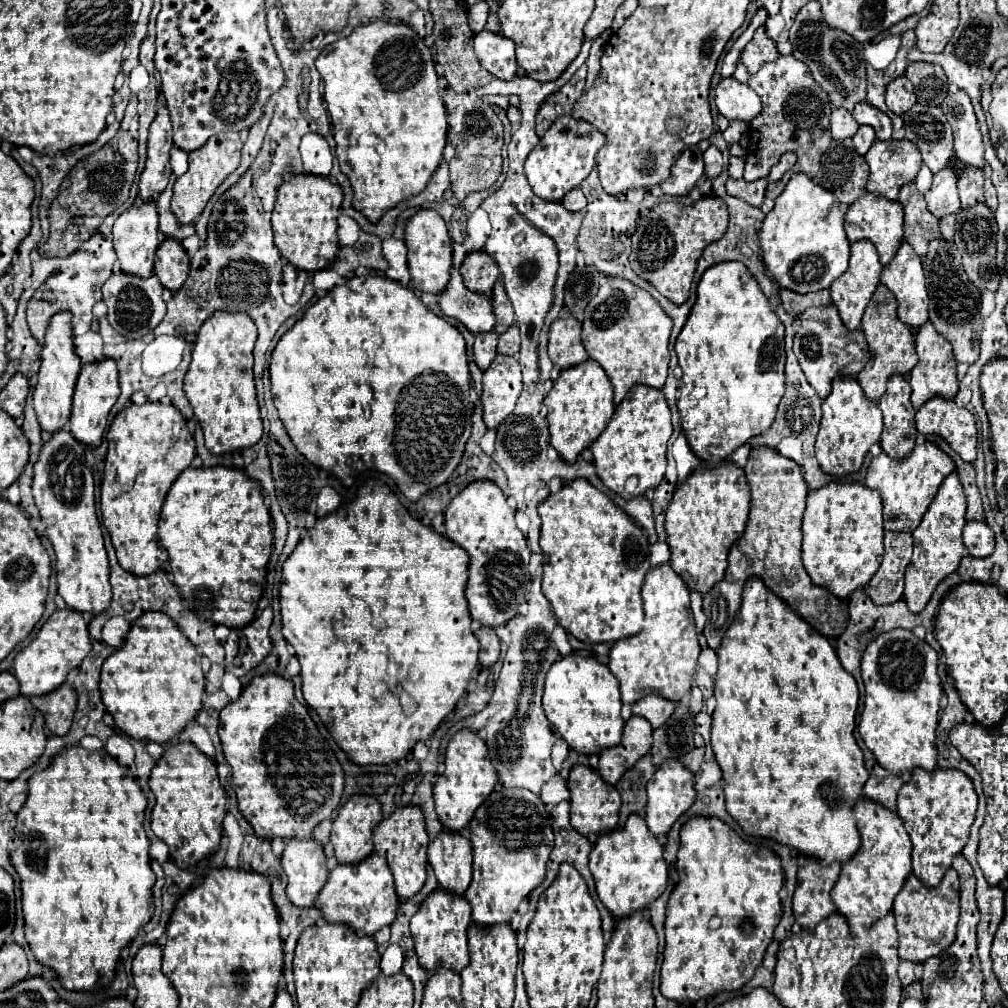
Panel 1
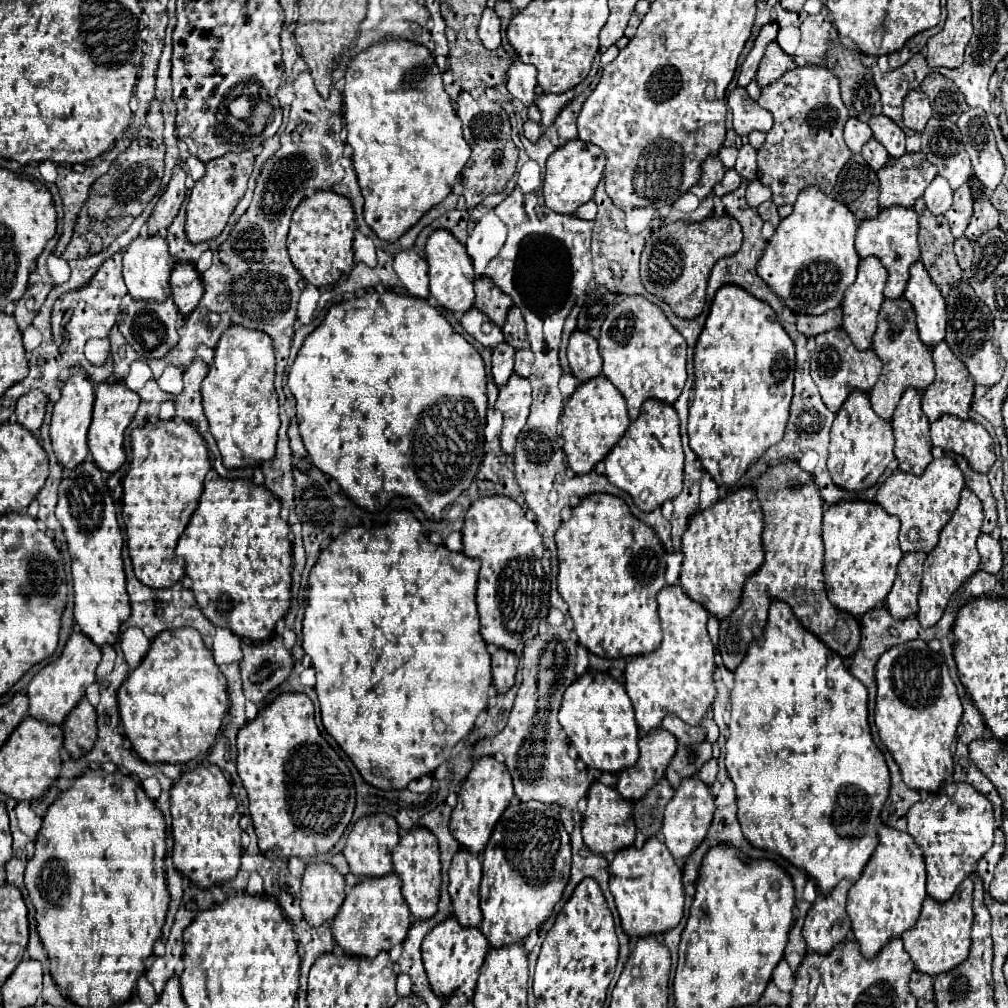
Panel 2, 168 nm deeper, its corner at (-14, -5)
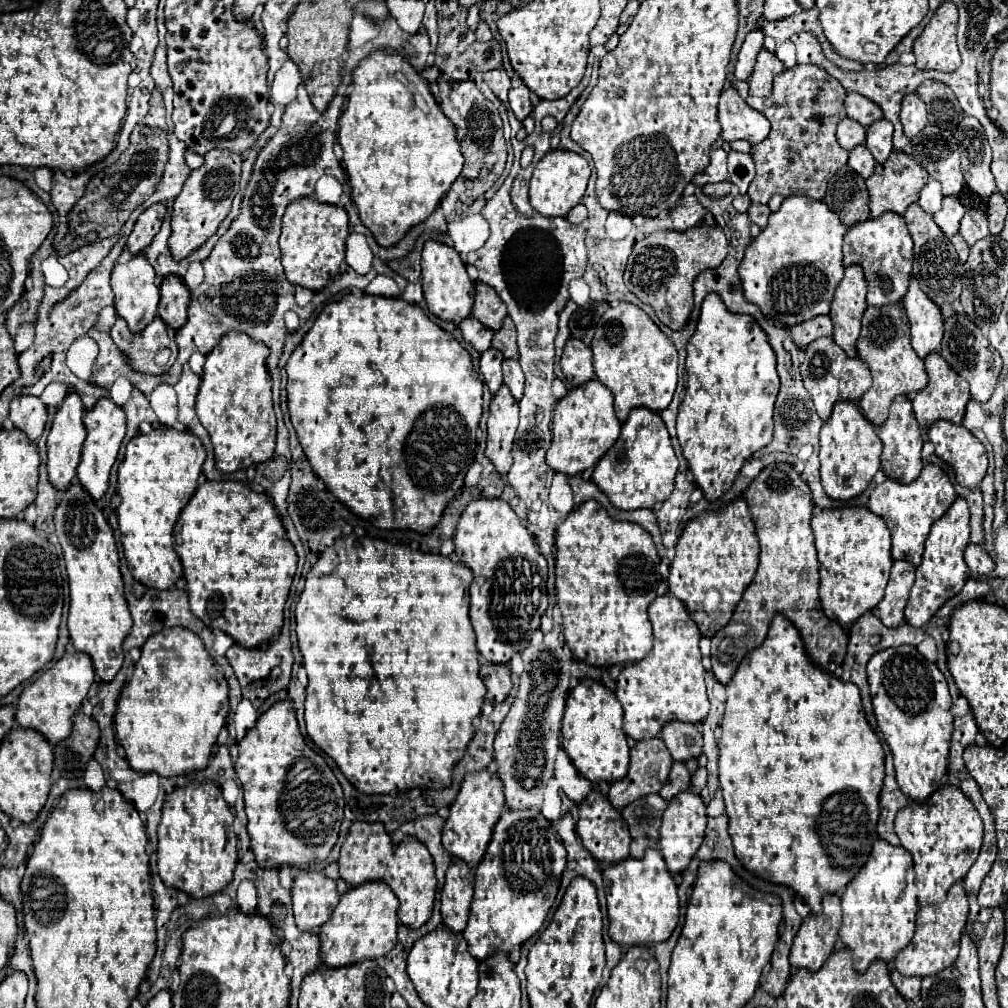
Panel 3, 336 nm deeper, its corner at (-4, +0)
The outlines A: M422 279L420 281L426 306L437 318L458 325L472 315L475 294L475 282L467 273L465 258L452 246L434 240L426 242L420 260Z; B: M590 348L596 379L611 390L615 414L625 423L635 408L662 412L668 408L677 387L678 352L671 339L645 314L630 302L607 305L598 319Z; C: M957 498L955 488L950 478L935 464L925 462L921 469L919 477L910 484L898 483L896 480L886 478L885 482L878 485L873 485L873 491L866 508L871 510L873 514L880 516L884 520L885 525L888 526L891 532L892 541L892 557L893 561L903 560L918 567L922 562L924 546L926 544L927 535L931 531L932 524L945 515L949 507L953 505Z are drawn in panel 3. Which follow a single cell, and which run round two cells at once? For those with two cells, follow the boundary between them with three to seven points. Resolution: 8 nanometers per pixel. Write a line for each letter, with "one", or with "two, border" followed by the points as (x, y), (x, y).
A: one
B: one
C: one

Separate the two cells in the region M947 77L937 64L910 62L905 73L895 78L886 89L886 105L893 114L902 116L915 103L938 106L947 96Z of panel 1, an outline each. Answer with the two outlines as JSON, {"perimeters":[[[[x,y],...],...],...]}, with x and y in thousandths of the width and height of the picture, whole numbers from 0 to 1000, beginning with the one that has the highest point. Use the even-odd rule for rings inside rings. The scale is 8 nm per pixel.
{"perimeters":[[[[903,62],[897,75],[906,83],[910,102],[934,106],[940,93],[940,78],[934,65],[919,62]]],[[[892,75],[881,83],[879,88],[879,104],[886,113],[895,115],[910,102],[909,93],[900,75]]]]}

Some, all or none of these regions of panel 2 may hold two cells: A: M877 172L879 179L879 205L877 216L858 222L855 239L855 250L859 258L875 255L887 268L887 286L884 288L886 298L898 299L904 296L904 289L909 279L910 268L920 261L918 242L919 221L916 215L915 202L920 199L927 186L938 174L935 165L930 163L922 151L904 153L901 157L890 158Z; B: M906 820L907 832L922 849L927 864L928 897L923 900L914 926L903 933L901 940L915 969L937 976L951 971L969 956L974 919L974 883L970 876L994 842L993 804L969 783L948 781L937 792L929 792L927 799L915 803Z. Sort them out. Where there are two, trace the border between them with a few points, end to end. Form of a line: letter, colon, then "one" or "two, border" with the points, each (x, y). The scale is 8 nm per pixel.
A: two, border (880, 208), (893, 205), (911, 208)
B: two, border (969, 877), (967, 876), (946, 900), (936, 900), (928, 896)

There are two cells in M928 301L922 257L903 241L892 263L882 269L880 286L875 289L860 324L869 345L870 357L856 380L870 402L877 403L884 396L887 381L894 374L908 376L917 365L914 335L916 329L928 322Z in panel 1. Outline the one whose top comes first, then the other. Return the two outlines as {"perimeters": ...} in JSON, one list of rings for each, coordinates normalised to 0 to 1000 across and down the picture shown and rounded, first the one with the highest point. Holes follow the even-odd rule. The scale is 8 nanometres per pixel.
{"perimeters":[[[[896,239],[894,245],[886,255],[885,261],[875,267],[873,283],[878,284],[887,292],[891,300],[891,315],[903,323],[905,327],[921,319],[921,290],[919,282],[919,272],[916,268],[915,255],[913,255],[906,245]]],[[[875,283],[868,287],[868,291],[858,307],[853,327],[862,342],[863,354],[856,367],[849,373],[849,377],[856,386],[858,394],[863,399],[870,400],[878,391],[882,375],[885,375],[887,371],[901,373],[910,362],[908,327],[892,317],[890,297],[881,286]]]]}

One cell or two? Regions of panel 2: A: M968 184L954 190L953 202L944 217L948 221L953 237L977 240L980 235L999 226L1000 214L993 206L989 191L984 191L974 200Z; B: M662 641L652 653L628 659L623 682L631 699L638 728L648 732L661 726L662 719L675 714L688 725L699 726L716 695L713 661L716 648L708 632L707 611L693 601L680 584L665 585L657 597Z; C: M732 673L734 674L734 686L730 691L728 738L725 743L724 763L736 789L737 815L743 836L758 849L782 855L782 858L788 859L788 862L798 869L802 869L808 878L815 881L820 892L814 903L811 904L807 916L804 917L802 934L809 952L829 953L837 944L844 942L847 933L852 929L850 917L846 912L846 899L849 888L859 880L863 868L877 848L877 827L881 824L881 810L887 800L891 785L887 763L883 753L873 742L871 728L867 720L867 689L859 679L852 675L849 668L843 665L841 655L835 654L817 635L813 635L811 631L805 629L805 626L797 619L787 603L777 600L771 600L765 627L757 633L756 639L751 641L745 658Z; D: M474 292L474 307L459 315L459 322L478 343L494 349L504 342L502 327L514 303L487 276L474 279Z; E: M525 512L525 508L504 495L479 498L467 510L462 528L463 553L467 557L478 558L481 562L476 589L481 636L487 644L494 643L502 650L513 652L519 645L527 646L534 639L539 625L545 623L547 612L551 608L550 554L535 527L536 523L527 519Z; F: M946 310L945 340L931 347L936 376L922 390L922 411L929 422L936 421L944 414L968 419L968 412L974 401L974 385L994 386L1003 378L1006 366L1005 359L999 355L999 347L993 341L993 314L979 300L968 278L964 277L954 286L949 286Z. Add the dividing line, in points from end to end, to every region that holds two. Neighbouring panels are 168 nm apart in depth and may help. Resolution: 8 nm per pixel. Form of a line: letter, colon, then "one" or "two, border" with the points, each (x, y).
A: two, border (974, 200), (971, 216), (965, 227), (964, 235)
B: one
C: two, border (851, 884), (845, 878), (842, 878), (827, 893), (820, 892)
D: two, border (474, 307), (476, 306), (492, 322), (501, 327)
E: one
F: two, border (945, 340), (950, 350), (964, 364), (970, 377), (976, 383)

